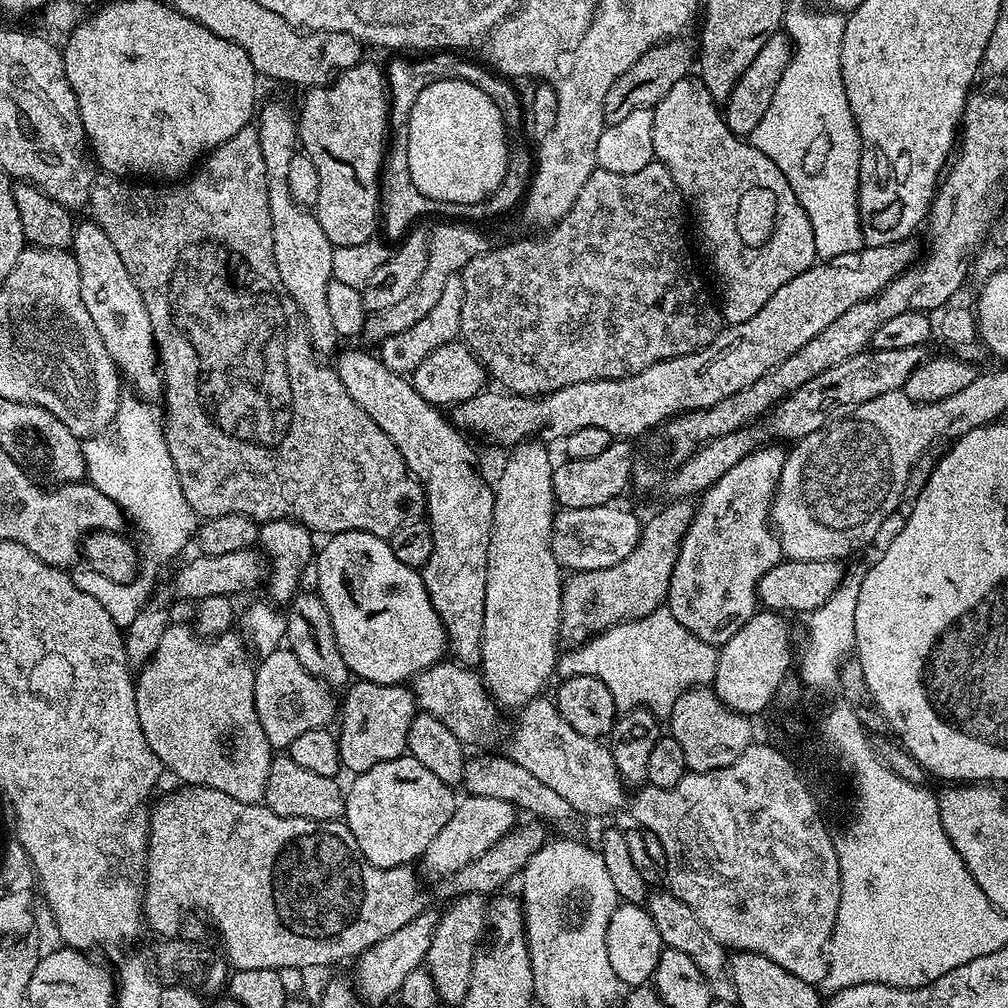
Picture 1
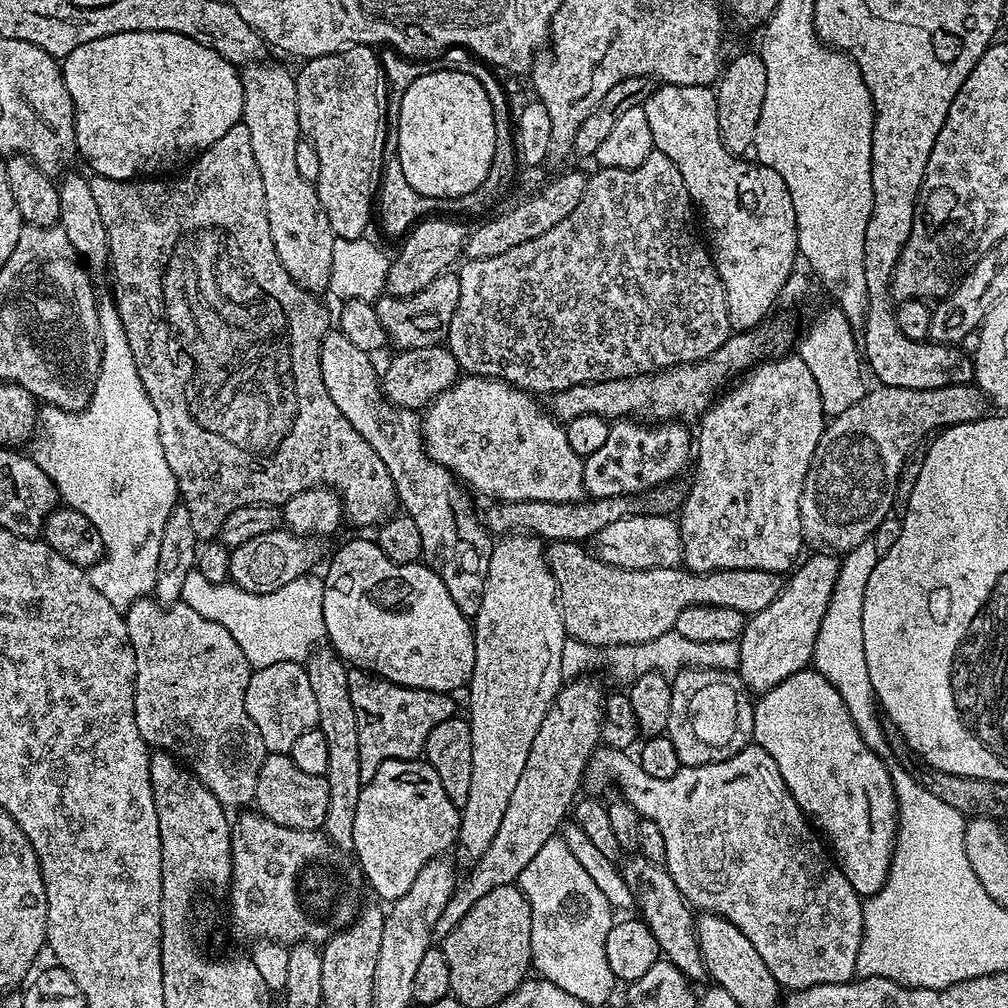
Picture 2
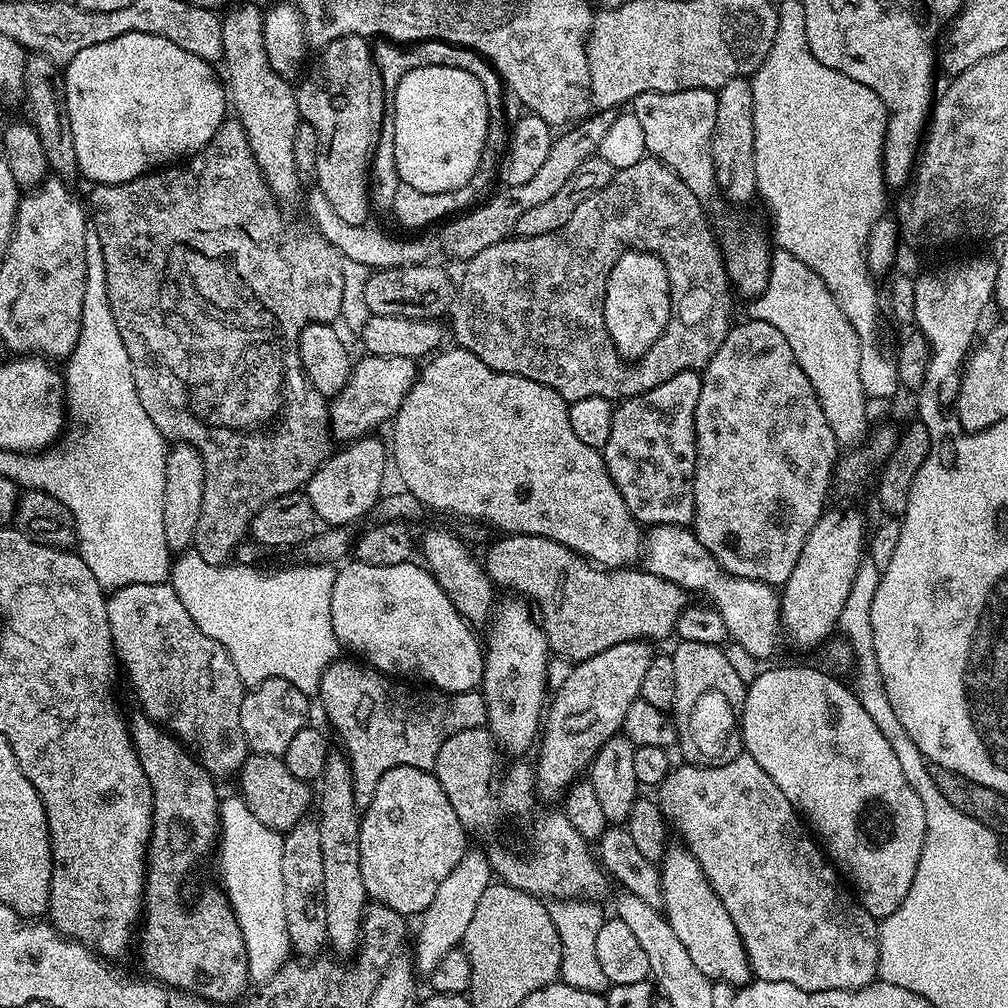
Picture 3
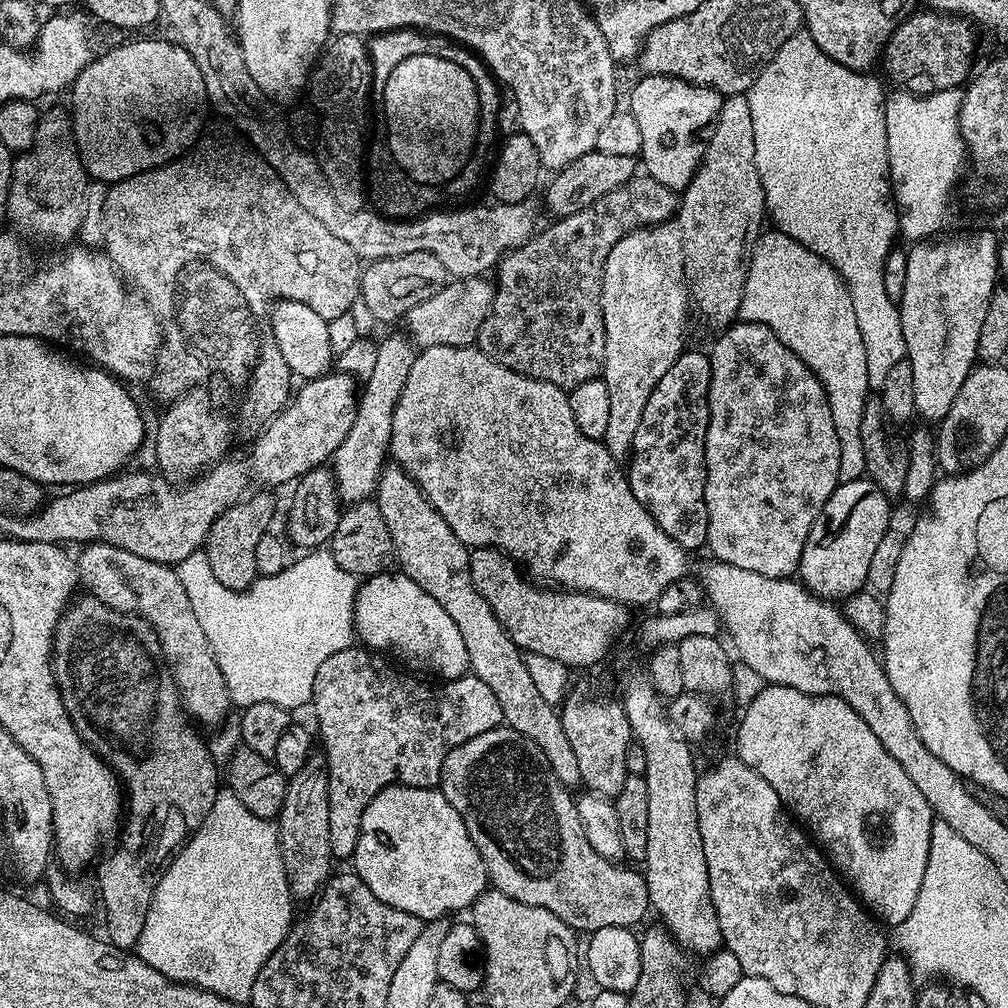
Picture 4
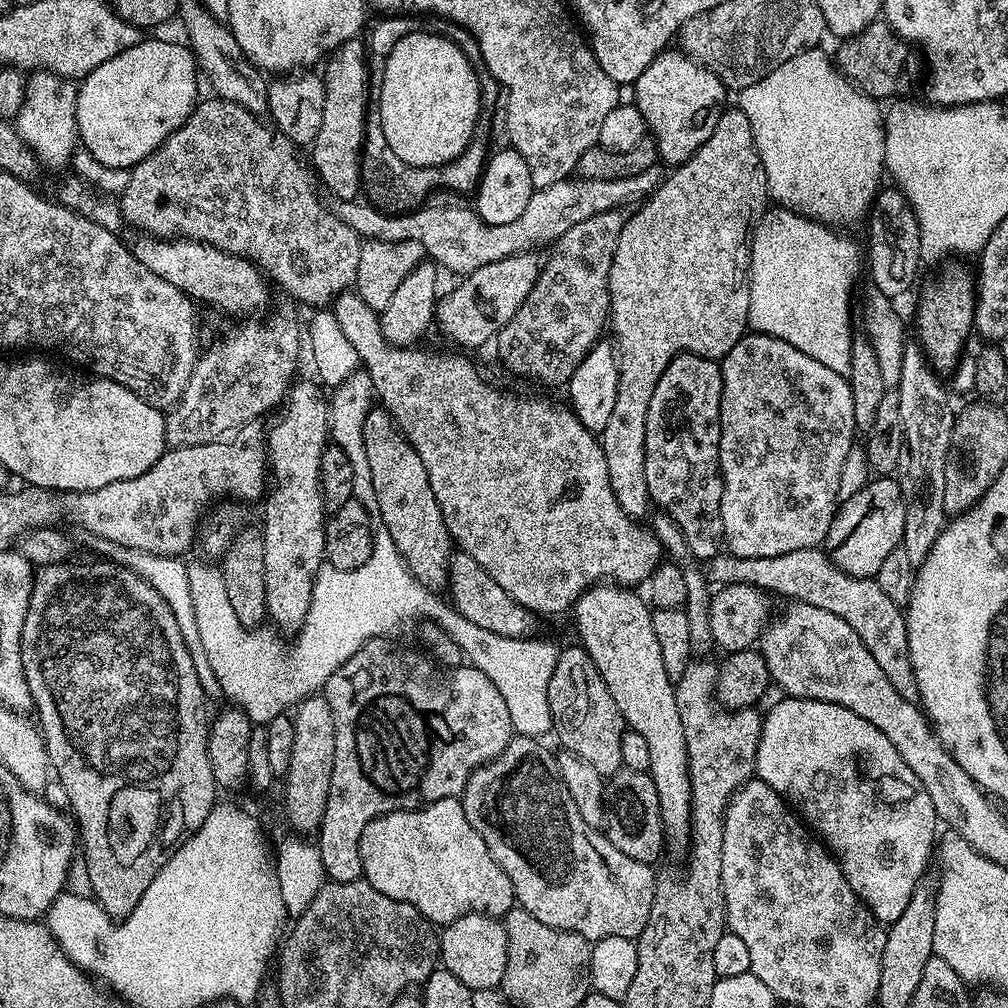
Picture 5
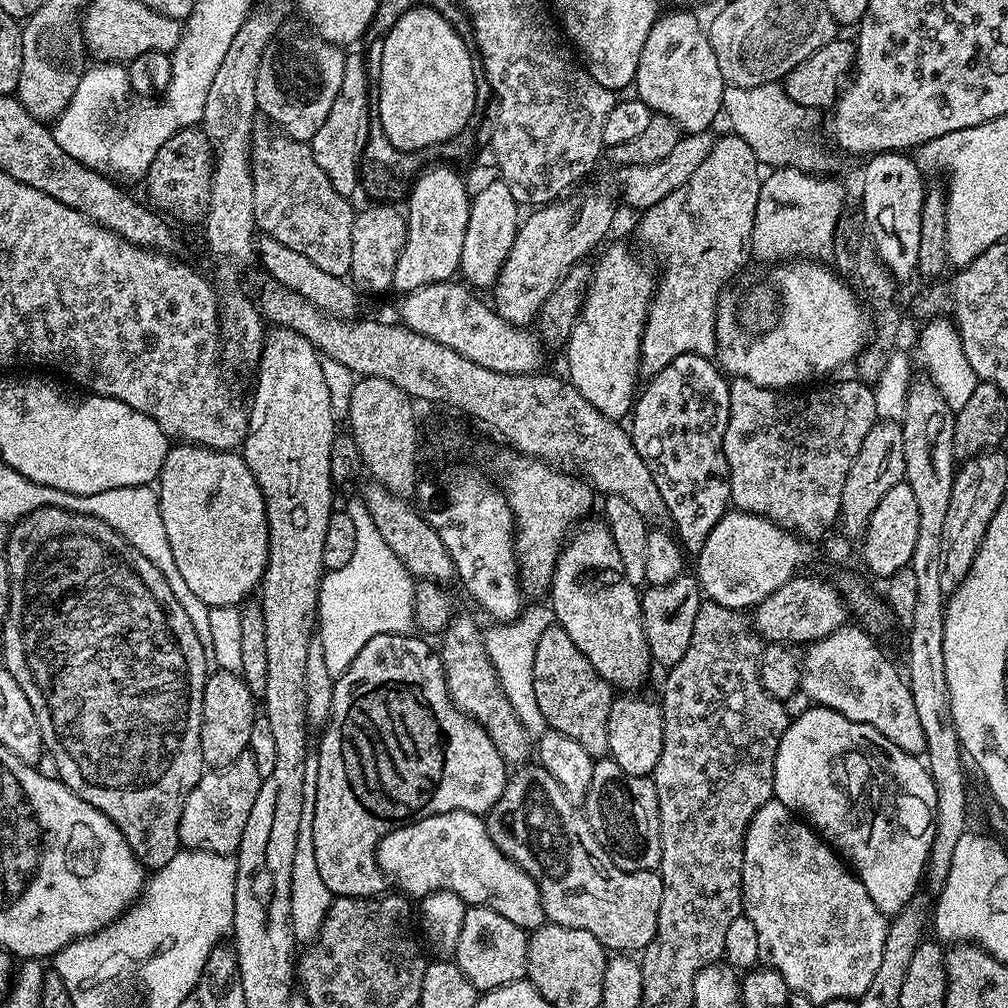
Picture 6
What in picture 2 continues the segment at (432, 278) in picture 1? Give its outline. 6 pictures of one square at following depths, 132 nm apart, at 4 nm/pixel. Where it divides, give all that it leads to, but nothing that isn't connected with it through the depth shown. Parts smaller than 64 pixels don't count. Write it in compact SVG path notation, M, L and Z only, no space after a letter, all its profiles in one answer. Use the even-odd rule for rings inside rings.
M568 172L565 176L558 177L553 184L546 185L537 196L532 196L529 200L514 205L512 212L501 211L496 214L501 214L501 216L493 215L477 223L480 225L477 226L476 232L474 228L466 241L467 259L494 258L498 254L506 254L506 250L514 250L514 246L522 246L522 242L542 238L546 230L554 230L554 226L558 226L558 222L562 222L566 214L572 213L578 206L578 202L582 202L582 194L586 194L587 185L588 176L585 173Z

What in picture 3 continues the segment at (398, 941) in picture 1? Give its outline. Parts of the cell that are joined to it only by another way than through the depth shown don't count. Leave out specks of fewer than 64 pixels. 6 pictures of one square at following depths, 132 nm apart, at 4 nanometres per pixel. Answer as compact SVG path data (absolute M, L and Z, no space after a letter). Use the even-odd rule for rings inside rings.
M631 640L572 664L566 682L555 689L556 697L551 697L547 705L538 736L540 757L536 768L534 764L534 788L543 799L548 799L545 801L552 802L556 795L557 799L567 792L577 777L589 771L598 750L623 729L630 702L640 699L642 677L654 655L652 648L651 643Z

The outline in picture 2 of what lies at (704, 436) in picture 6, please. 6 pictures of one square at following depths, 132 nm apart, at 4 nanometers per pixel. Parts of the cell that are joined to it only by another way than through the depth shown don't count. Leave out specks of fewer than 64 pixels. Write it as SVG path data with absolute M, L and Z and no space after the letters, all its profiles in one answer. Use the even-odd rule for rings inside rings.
M631 418L627 420L615 421L609 427L608 433L606 434L606 442L602 445L595 454L590 454L589 456L583 457L584 462L584 491L589 497L596 497L598 499L602 498L614 498L615 496L634 496L639 497L641 494L648 493L653 488L659 488L660 485L667 485L669 482L675 481L675 476L683 470L684 467L689 467L690 457L694 452L694 436L690 431L687 432L685 425L680 422L641 422L639 420L633 420Z

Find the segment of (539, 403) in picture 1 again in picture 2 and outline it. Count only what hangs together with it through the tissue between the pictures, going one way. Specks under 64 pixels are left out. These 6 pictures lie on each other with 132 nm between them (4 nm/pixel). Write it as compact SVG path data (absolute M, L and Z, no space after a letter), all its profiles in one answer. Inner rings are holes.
M770 324L754 328L751 332L738 332L729 335L727 342L718 346L718 350L714 350L714 354L710 354L707 360L699 360L693 364L677 364L675 368L666 368L646 376L631 376L621 380L595 380L592 384L579 384L578 386L570 386L561 392L553 392L550 396L550 400L552 400L550 411L561 422L582 418L582 414L601 416L603 420L609 422L629 418L641 422L689 422L688 420L692 419L695 421L703 416L706 409L712 405L712 401L729 387L733 378L756 367L769 354L784 354L791 349L788 348L791 344L793 347L794 336L792 340L791 330L784 324Z

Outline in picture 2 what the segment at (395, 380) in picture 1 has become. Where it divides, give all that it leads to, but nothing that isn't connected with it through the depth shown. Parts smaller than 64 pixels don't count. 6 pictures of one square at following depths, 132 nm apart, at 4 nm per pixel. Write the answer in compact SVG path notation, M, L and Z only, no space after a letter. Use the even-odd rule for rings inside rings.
M338 330L329 331L328 335L320 341L320 369L322 370L322 382L326 382L326 394L338 410L374 446L374 454L386 462L386 470L390 470L390 478L396 487L396 499L399 507L418 525L418 535L422 538L422 560L428 567L434 569L438 578L450 590L450 598L458 605L458 610L469 618L474 618L482 606L482 594L486 586L486 574L490 566L490 554L494 543L493 537L482 523L481 517L472 513L473 497L466 491L465 485L457 480L455 474L446 466L434 462L428 457L424 448L424 429L422 420L413 409L397 408L395 404L385 400L382 391L382 380L378 375L378 368L372 365L373 357L369 353L358 350L350 338L346 338Z

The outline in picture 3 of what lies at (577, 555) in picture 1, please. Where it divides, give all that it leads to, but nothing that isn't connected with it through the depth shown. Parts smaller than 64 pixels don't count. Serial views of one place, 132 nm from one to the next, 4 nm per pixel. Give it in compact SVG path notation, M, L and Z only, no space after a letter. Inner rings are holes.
M661 524L649 527L642 540L642 564L647 572L654 574L658 578L673 580L673 582L691 593L701 592L702 595L708 596L709 601L707 600L707 603L720 613L729 637L738 646L743 646L746 650L750 650L750 654L754 654L757 660L764 662L767 661L767 656L775 654L776 643L782 640L780 598L777 589L771 583L765 582L763 584L760 581L763 579L753 578L748 574L726 571L712 557L710 550L706 550L706 546L702 546L702 542L698 542L695 531L691 527L662 526Z

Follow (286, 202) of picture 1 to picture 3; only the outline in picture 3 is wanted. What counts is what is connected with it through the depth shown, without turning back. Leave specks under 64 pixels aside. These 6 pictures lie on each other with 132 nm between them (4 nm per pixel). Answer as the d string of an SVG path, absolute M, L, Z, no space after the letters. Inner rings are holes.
M236 4L228 13L223 13L220 25L226 95L234 112L236 108L235 115L246 130L254 162L258 162L258 170L272 195L280 202L292 200L300 192L302 179L300 168L294 162L294 130L298 130L302 122L296 88L287 84L289 81L274 70L267 58L261 9L252 4Z

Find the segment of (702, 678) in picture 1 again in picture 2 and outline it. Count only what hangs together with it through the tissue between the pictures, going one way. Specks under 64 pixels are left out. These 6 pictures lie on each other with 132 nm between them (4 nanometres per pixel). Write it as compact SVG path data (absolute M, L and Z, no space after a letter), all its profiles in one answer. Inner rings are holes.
M675 630L662 634L662 638L654 638L641 644L618 644L612 648L601 649L592 647L586 642L578 642L571 638L565 639L562 646L562 674L564 680L574 680L577 676L591 673L592 667L604 656L604 664L608 672L616 680L631 682L642 674L662 672L675 674L683 668L717 668L723 672L736 672L740 666L739 640L726 642L694 642L690 638L682 638Z

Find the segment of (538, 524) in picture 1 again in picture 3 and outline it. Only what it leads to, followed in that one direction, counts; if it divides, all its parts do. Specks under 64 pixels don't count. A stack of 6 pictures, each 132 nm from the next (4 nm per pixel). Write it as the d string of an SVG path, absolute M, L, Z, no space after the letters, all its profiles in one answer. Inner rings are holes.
M508 598L501 608L499 605L486 631L488 644L486 640L482 685L488 715L486 727L503 751L505 748L508 752L524 752L537 743L542 728L542 713L546 708L544 691L550 688L548 639L533 609L520 598ZM482 850L465 851L464 856L450 870L450 874L438 886L430 906L419 917L420 929L416 932L416 956L414 955L414 968L417 973L430 974L438 962L442 962L445 954L450 954L463 941L466 926L470 926L470 918L474 918L474 909L478 906L478 898L493 883L494 873L488 862L488 855Z

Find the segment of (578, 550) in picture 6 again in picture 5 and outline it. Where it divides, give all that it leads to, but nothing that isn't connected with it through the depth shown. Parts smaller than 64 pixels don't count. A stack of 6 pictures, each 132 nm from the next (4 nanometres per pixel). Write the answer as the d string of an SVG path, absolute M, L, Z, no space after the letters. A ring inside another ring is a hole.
M601 582L588 589L576 599L574 605L576 632L580 635L579 643L590 654L598 674L602 674L602 682L606 682L606 690L610 690L610 698L614 698L614 706L618 706L625 725L646 738L646 746L650 749L647 773L652 777L654 790L658 790L658 806L664 823L666 848L669 853L672 851L684 854L690 847L692 835L692 787L686 736L682 734L682 718L678 714L674 682L666 674L666 666L662 666L662 649L659 648L658 637L654 634L653 609L647 599L636 592L639 591L611 582Z

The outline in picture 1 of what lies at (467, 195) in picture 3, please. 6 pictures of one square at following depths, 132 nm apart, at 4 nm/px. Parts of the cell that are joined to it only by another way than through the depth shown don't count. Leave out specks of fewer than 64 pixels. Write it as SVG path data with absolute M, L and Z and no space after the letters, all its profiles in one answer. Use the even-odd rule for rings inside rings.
M436 50L431 54L424 54L421 56L424 56L421 58L421 60L396 60L392 65L387 65L387 83L391 85L393 89L400 88L402 95L409 95L408 97L411 97L414 90L419 90L425 88L426 86L430 86L434 81L436 81L437 78L465 80L474 86L478 86L478 90L482 90L486 94L490 94L490 98L496 103L498 110L502 114L505 128L509 130L515 130L515 128L520 130L524 128L526 108L522 103L522 100L520 104L520 96L518 93L516 93L516 88L514 85L512 85L515 83L513 83L511 79L497 74L491 67L485 66L483 63L480 65L475 64L475 62L472 60L463 60L463 58L460 57L463 55L457 54L452 50ZM393 103L388 114L390 143L386 148L386 159L380 174L380 216L382 217L382 232L385 232L383 235L389 241L396 239L399 241L415 225L412 223L419 216L440 216L436 218L443 218L448 222L480 222L476 220L484 220L487 216L500 216L503 212L510 211L516 203L517 207L525 199L534 171L534 152L531 147L528 149L529 141L523 135L521 135L522 137L516 135L511 137L506 178L502 182L502 186L498 190L494 190L494 194L490 194L484 200L479 200L477 204L451 204L434 198L426 198L426 194L422 194L410 178L408 110L407 103Z

